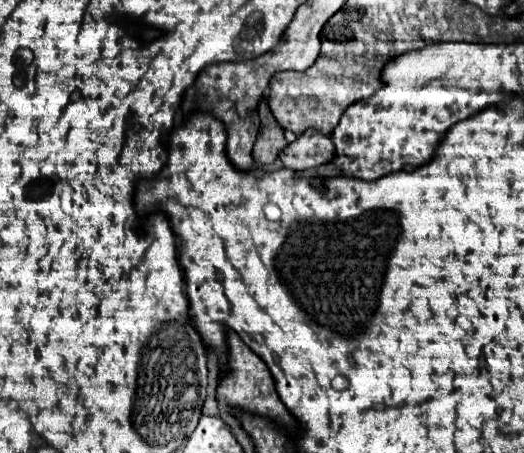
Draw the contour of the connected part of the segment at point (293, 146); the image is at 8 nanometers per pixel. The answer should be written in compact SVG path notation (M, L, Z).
M307 129L301 133L293 143L289 143L281 153L279 159L287 169L313 169L319 167L333 157L331 139L315 129Z

